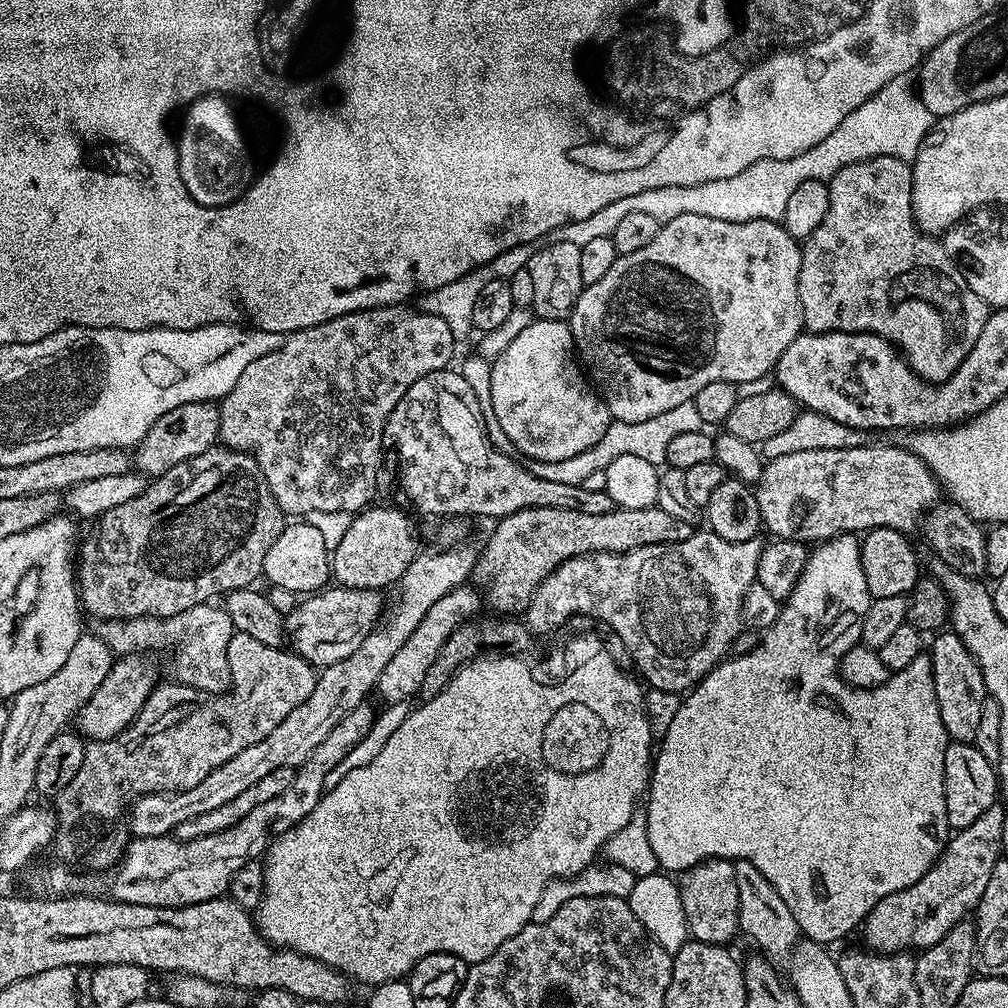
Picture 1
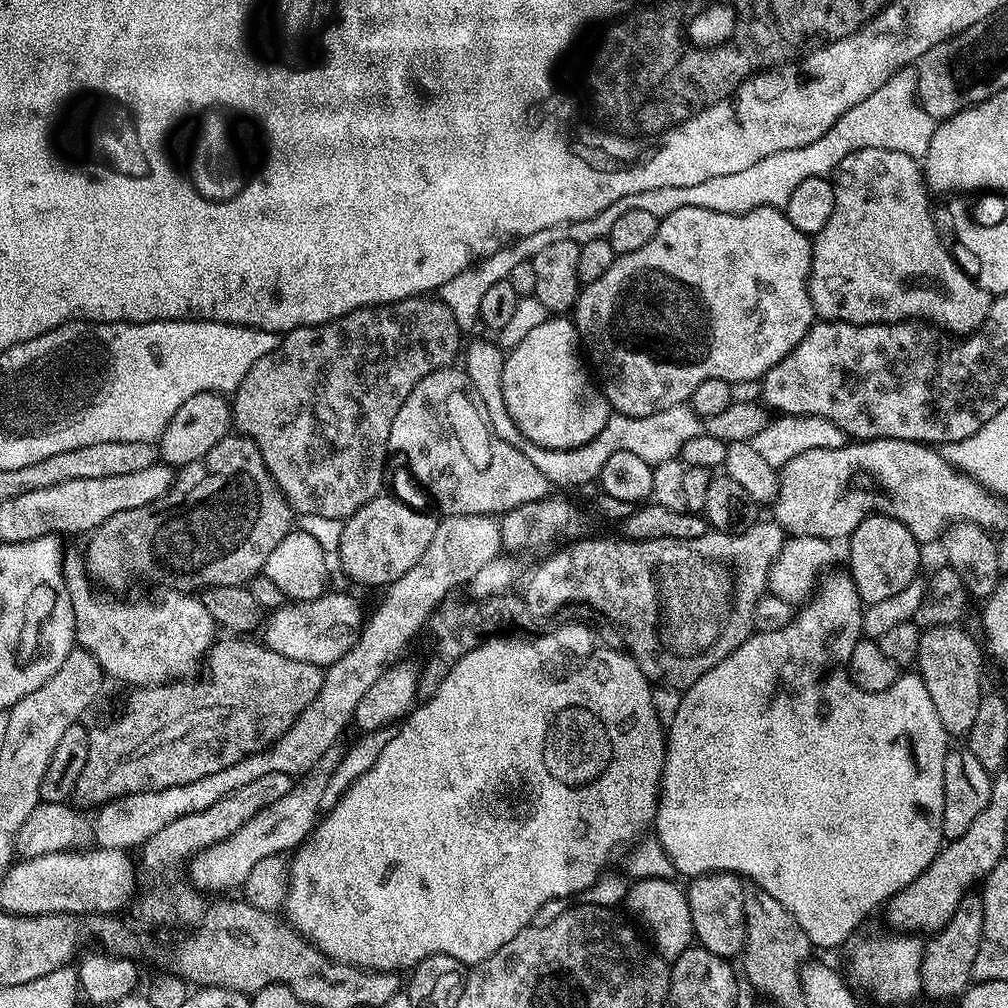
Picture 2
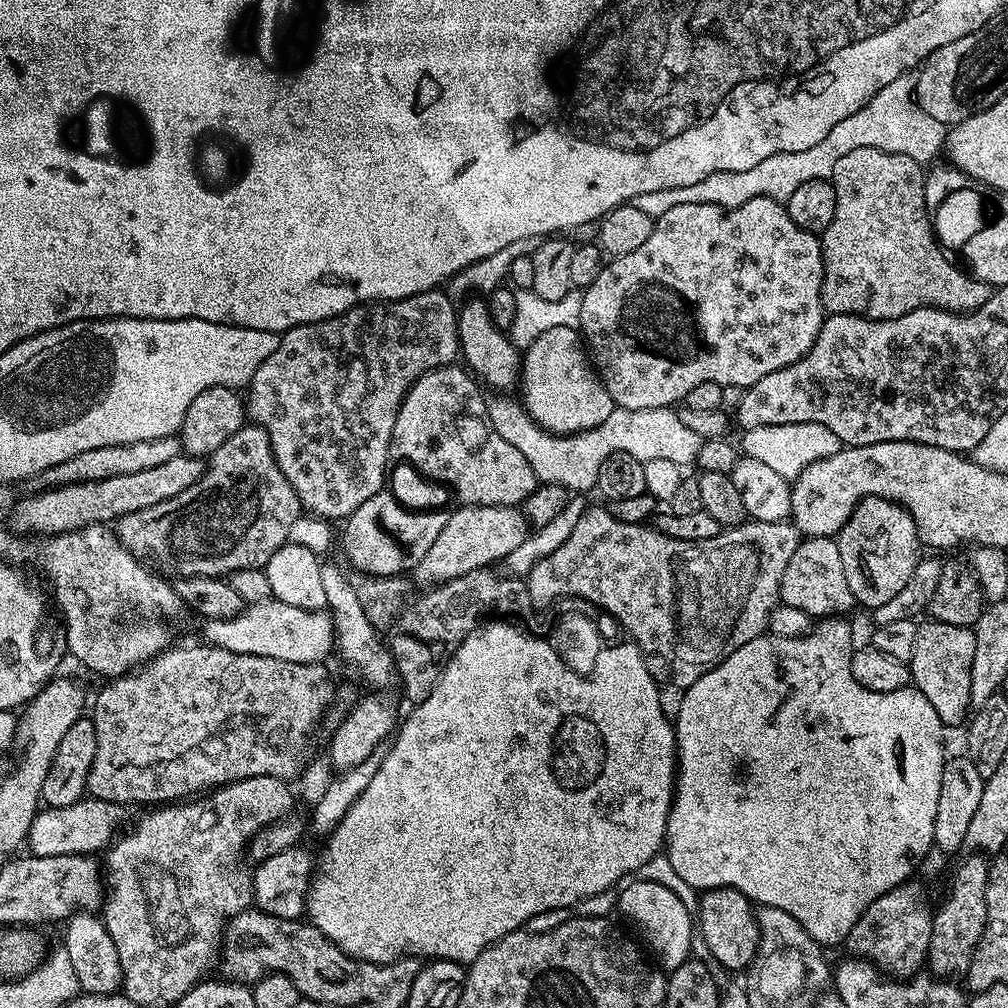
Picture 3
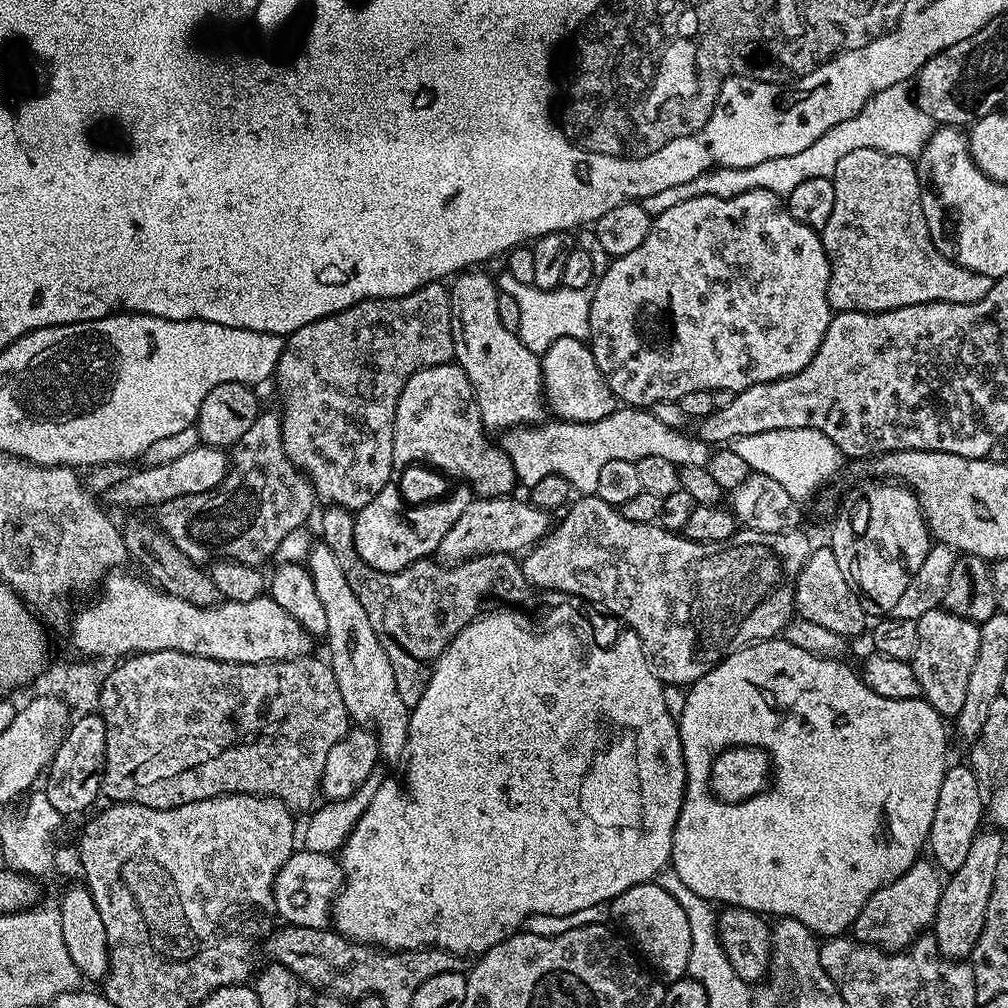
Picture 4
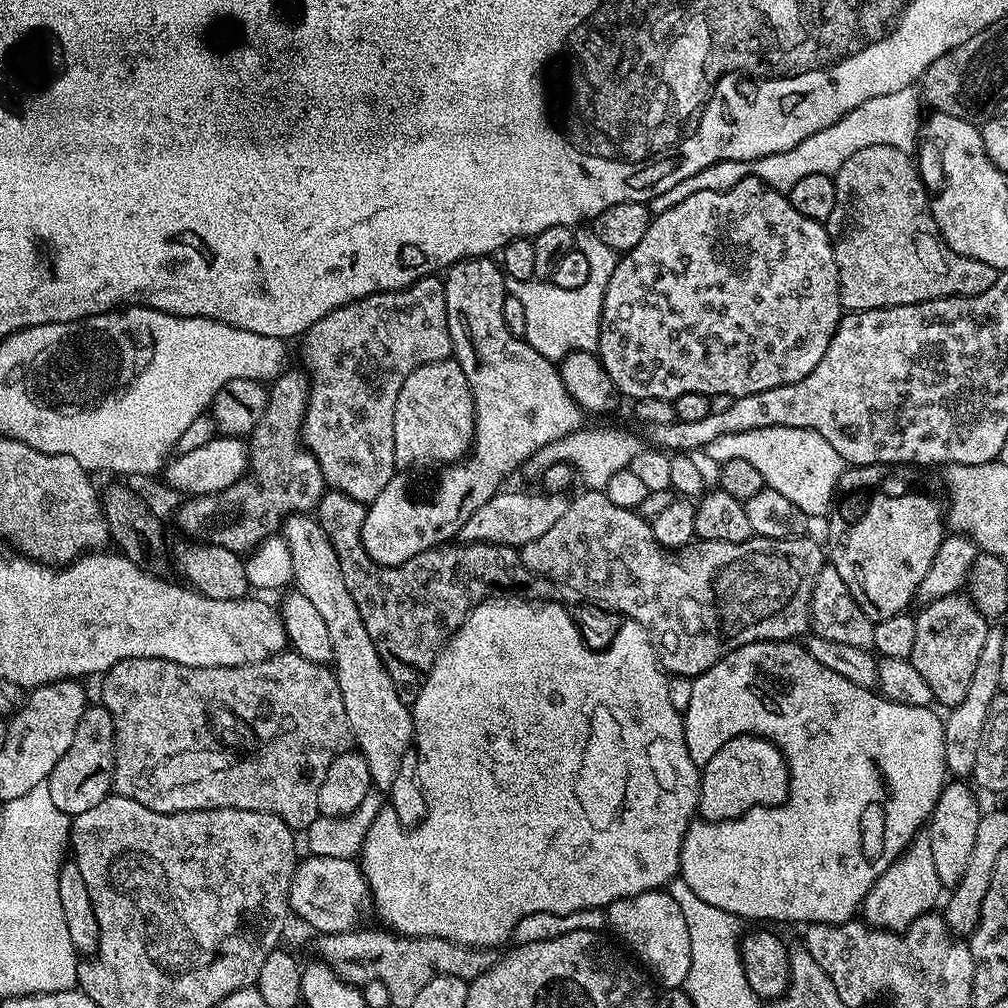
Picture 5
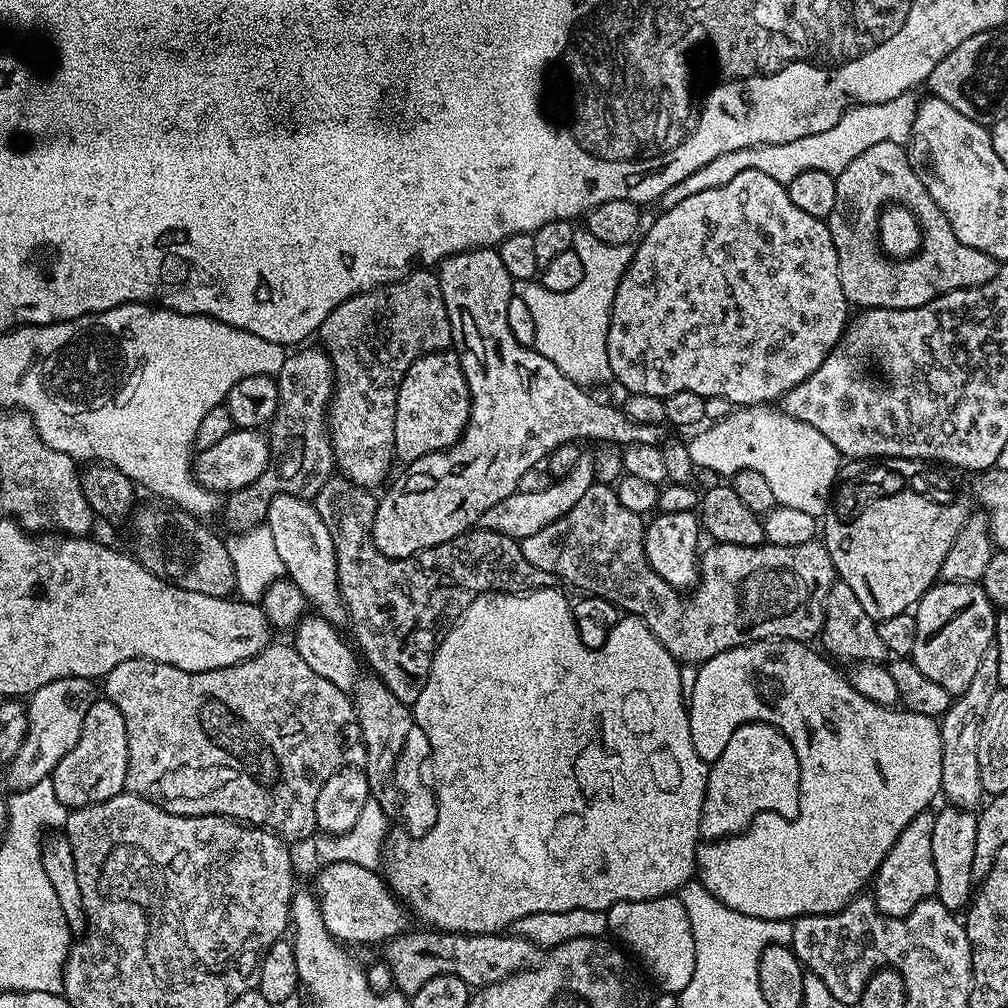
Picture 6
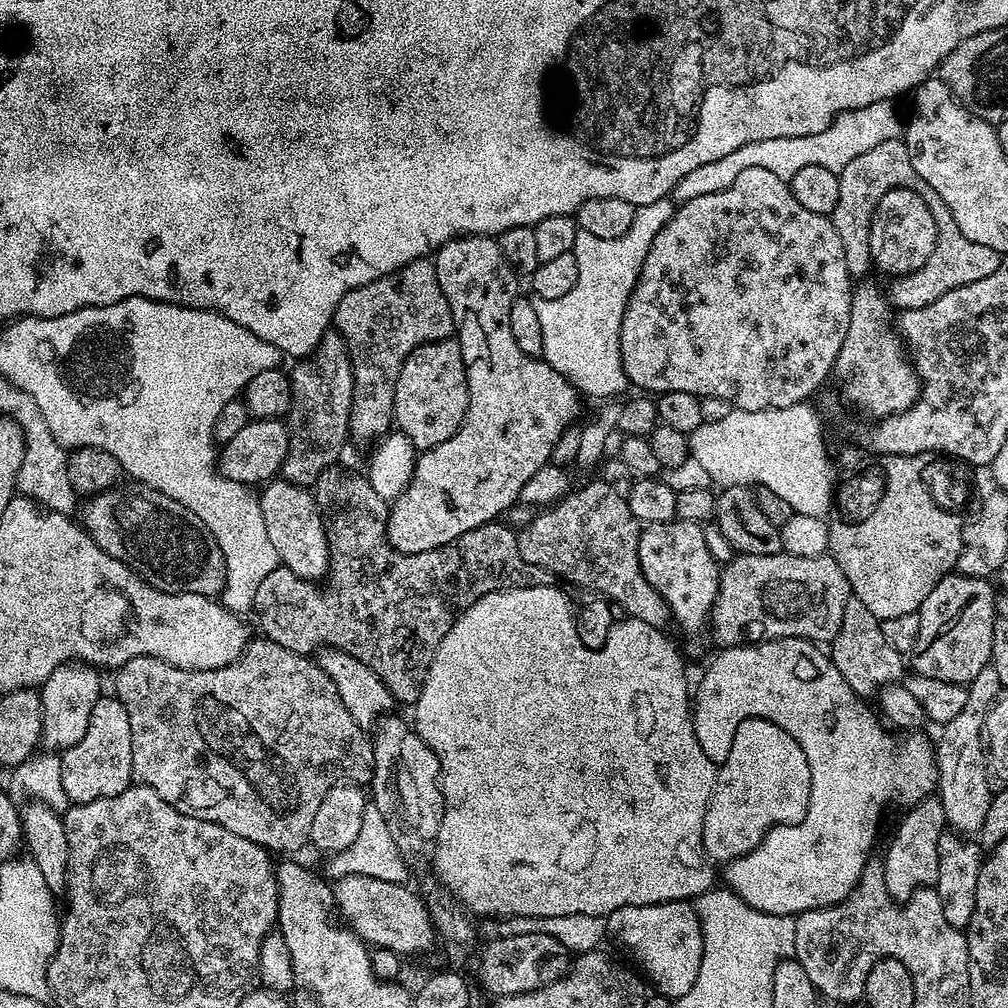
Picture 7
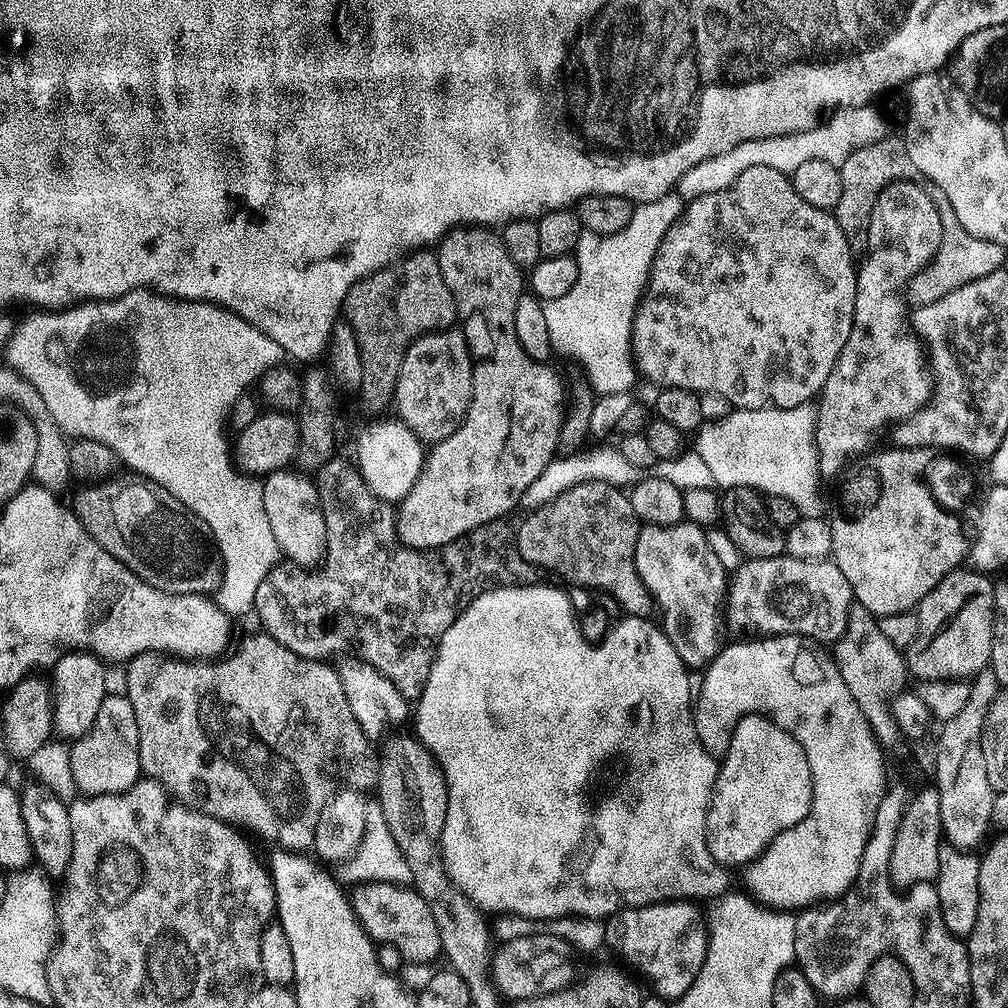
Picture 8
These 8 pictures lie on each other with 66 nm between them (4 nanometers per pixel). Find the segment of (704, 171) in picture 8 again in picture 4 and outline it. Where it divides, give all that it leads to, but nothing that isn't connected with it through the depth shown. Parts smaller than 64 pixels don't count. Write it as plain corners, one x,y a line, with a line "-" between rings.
903,80
894,86
886,86
886,90
875,92
864,103
862,110
854,114
854,118
838,122
838,126
826,130
822,138
817,138
811,146
806,146
806,150
798,150
798,154
770,158
766,162
758,162
758,166
711,168
708,172
698,174
698,178
690,178
690,182
682,182
682,186
670,186
670,190
658,190
658,194
650,194
642,203
646,214
655,218
662,214
662,210
670,210
670,206
686,202
686,198
734,198
750,190
770,190
775,196
786,198
790,190
795,190
800,183
807,182
809,178
831,178
838,166
838,158
846,158
846,154
854,150
882,150
886,154
919,157
928,145
933,131
933,120
919,108
913,85

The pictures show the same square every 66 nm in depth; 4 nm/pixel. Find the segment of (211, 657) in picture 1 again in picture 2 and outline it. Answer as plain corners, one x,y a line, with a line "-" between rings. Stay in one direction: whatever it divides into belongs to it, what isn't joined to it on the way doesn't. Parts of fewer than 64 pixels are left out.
72,550
64,554
64,585
74,612
77,645
94,657
105,677
113,676
124,684
132,684
128,686
166,684
195,677
199,668
201,671
202,661
218,639
218,625
195,595
168,590
160,594
157,600
115,600
112,596
103,596
96,592
100,590
88,574
84,556

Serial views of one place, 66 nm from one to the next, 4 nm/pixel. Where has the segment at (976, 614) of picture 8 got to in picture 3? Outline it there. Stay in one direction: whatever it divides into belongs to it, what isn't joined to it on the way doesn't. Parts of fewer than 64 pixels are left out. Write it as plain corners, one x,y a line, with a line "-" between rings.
929,619
927,623
921,623
918,627
914,654
907,664
912,672
912,684
924,695
926,702
934,706
934,711
944,725
963,725
973,711
970,702
970,662
974,662
975,631
934,619

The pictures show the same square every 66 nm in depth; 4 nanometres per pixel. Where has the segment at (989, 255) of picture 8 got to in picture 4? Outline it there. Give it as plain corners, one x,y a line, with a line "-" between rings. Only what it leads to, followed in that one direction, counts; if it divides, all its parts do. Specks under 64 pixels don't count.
854,150
846,154
846,158
838,158
838,166
830,178
834,186
834,214
830,214
830,222
826,222
826,226
822,229
828,265
832,268
832,277
828,283
828,301
831,302
836,312
885,312
902,306
914,306
935,300
945,300
951,304
969,304
978,302
986,298
986,294
990,294
994,283
993,277
963,268
951,255
943,256
936,249
936,244
932,241
932,232
928,229
928,216
924,213
924,200
920,197
920,176
912,164
915,163
909,157
886,154
882,150

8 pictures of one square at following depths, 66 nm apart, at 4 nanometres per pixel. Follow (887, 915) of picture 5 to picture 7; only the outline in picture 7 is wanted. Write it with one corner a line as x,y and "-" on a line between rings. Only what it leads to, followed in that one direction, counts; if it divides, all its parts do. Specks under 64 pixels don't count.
939,795
924,796
905,812
908,813
901,818
888,844
888,853
882,856
886,890
897,902
910,899
925,886
935,885
938,878
938,842
941,832
946,828

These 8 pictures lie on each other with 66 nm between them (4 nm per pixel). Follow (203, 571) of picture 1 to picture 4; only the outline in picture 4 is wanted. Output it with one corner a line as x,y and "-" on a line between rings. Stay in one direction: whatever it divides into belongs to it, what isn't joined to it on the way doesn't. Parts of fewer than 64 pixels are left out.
268,410
261,411
260,417
238,438
238,442
230,449
230,463
226,478
214,486
214,490
206,490
202,494
190,494
182,498
174,498
162,505
164,512
158,517
158,523
163,528
171,543
186,554
195,564
211,565
218,560
233,560
255,566
264,566
271,556
280,551
286,534
301,531
305,527
312,507
318,504
316,491
307,476
295,468
290,458
284,452
284,430
282,420

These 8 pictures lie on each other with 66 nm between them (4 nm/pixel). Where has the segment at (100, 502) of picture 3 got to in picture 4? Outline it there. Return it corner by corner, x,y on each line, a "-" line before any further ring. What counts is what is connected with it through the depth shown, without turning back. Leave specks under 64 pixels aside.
201,446
188,453
174,458
174,462
162,462
162,466
153,468
141,467
141,472
132,472
125,480
112,484
108,488
108,500
120,508
128,510
144,510
147,504
162,506
174,498
182,498
190,494
202,494
206,490
214,490
222,478
226,478
230,456
223,448

